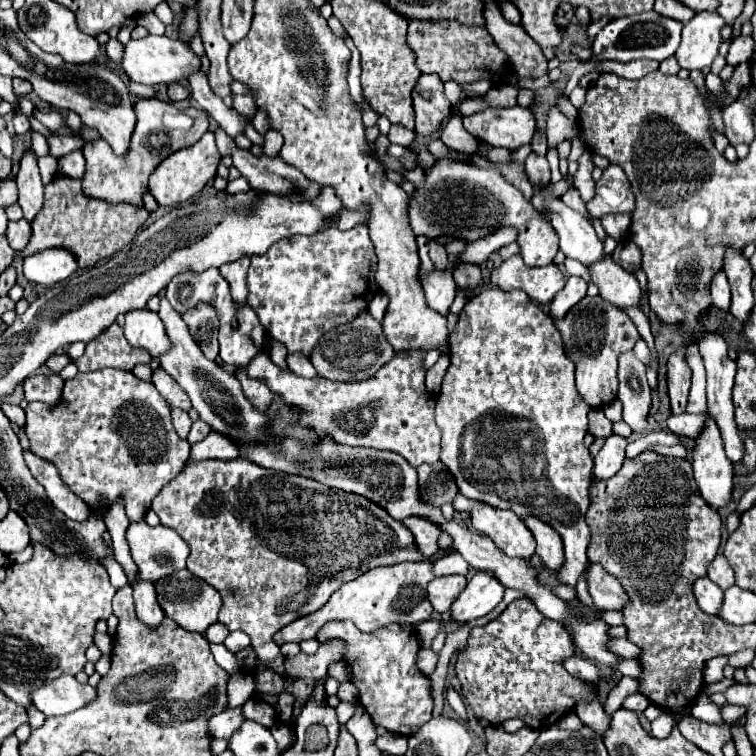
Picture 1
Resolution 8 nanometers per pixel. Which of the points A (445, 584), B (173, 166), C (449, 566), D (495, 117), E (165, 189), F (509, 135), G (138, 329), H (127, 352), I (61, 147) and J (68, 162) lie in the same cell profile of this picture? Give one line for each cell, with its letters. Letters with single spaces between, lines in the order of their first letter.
A
B E
C
D F
G
H
I
J

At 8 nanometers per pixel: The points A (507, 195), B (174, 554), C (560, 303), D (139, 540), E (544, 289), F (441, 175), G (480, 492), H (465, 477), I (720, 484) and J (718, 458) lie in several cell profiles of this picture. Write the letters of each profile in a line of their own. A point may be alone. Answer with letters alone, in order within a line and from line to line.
A F
B D
C
E
G H
I J

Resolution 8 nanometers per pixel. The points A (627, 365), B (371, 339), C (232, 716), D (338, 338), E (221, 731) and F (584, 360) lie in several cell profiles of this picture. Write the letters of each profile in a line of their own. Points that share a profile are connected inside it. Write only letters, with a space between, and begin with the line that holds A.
A
B D
C E
F

